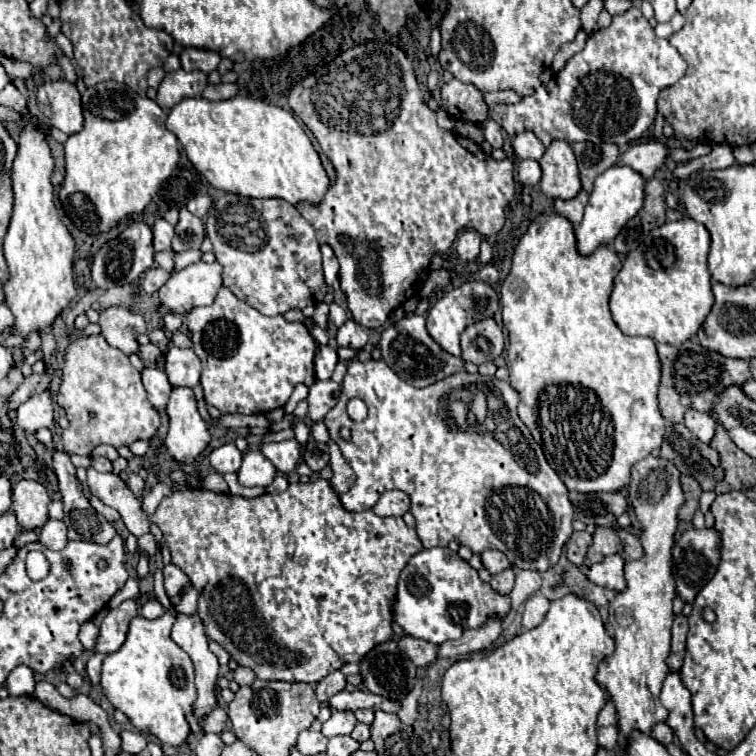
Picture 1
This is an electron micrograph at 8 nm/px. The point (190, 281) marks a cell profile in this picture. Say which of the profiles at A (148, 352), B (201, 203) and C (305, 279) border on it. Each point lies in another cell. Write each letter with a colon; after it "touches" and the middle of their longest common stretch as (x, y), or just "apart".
A: apart
B: apart
C: touches (221, 270)

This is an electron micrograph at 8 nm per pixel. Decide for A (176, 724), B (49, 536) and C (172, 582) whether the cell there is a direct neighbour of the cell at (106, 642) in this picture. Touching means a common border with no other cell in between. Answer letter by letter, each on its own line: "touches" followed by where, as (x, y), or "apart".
A: touches (125, 637)
B: apart
C: apart

